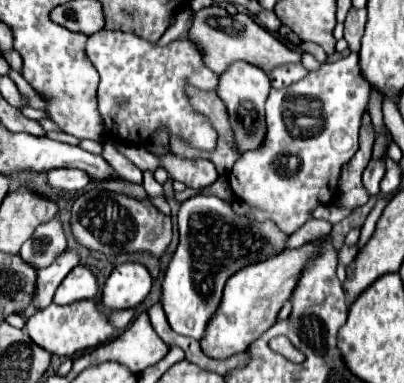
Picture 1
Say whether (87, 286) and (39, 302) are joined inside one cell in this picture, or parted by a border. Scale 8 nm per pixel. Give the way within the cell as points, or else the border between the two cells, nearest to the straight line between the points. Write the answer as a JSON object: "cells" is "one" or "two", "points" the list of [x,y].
{"cells":"two","points":[[53,302],[56,289],[62,284],[68,273],[79,264]]}

